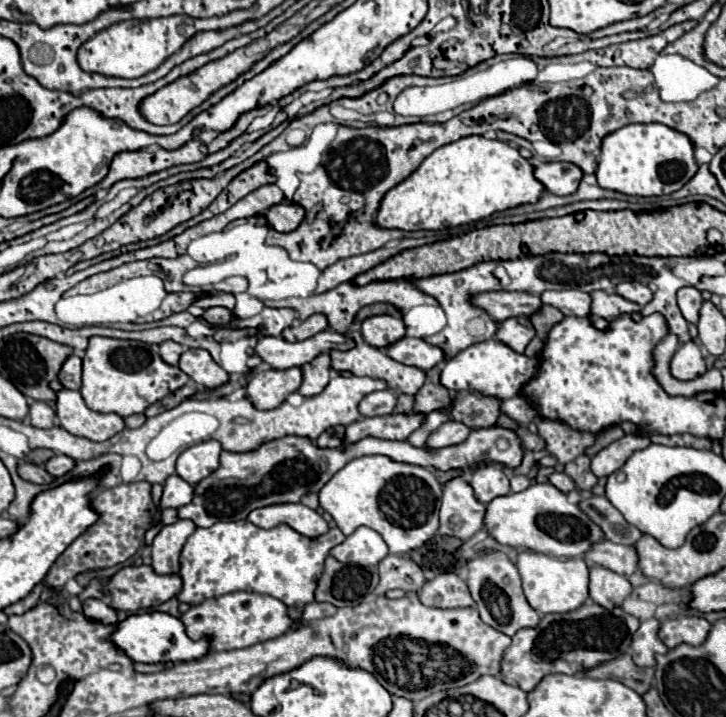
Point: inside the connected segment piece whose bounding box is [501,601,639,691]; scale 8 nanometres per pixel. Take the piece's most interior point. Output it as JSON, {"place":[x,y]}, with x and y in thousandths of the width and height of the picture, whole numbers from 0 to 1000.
{"place":[787,895]}

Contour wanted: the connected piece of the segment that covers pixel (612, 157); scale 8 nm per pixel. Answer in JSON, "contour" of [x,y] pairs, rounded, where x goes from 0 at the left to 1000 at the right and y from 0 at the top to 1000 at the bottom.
{"contour":[[[866,172],[828,197],[828,216],[822,222],[822,258],[861,272],[921,272],[944,258],[960,238],[955,222],[955,199],[946,188],[927,183],[910,172]]]}

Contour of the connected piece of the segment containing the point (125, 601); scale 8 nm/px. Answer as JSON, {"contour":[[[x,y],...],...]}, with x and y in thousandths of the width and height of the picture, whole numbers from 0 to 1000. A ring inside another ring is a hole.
{"contour":[[[205,788],[167,791],[142,813],[158,852],[211,849],[249,824],[247,802],[216,802]]]}

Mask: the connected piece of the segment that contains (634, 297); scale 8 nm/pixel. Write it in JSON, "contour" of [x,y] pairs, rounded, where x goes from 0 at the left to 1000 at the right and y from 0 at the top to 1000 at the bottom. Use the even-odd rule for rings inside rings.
{"contour":[[[861,392],[861,395],[853,395],[850,403],[847,403],[855,414],[877,423],[877,425],[891,425],[894,417],[899,417],[899,409],[891,397],[886,395],[877,395],[877,392]]]}

